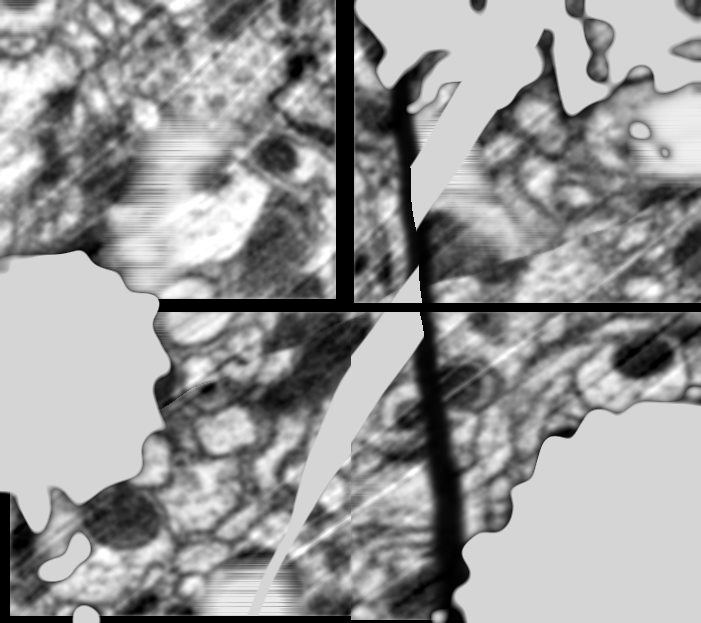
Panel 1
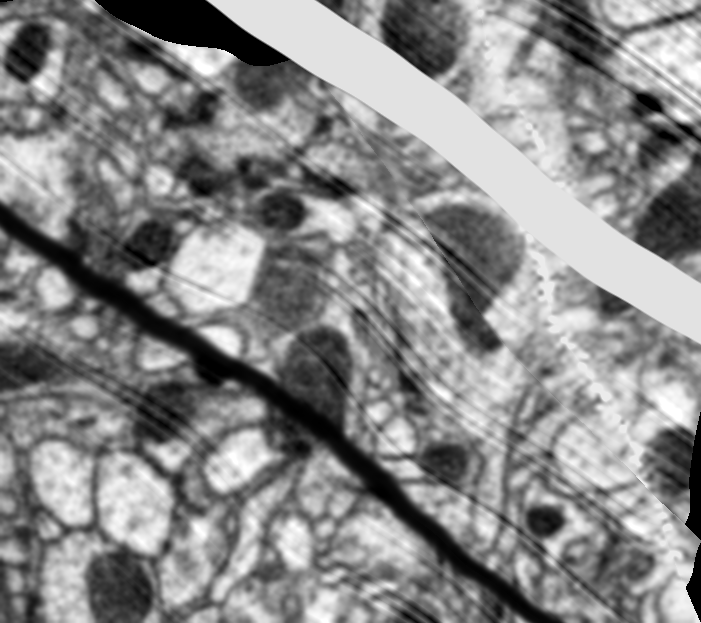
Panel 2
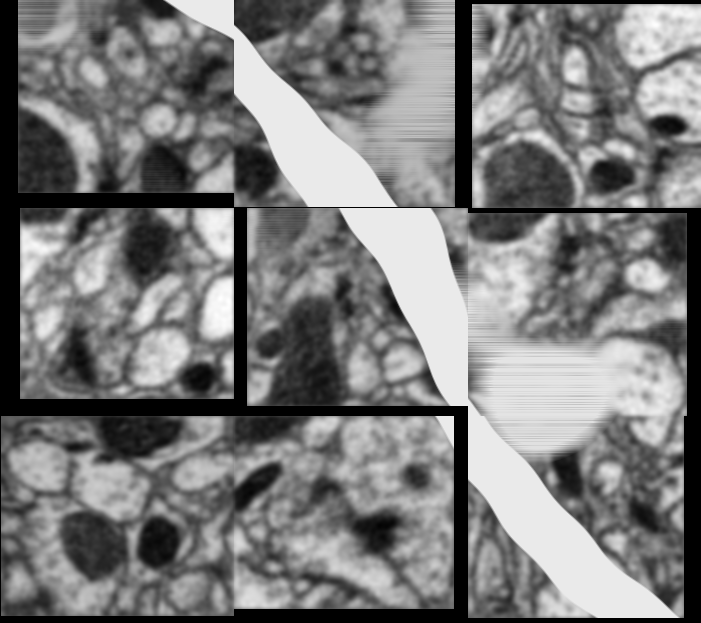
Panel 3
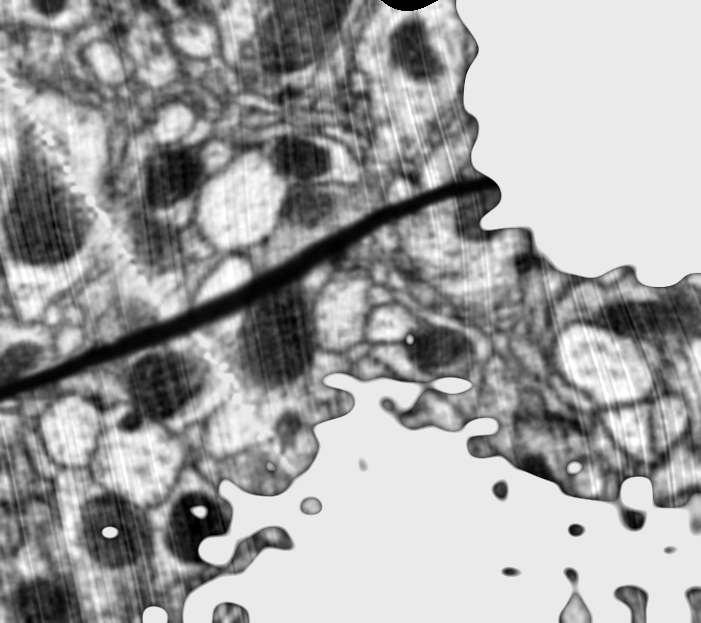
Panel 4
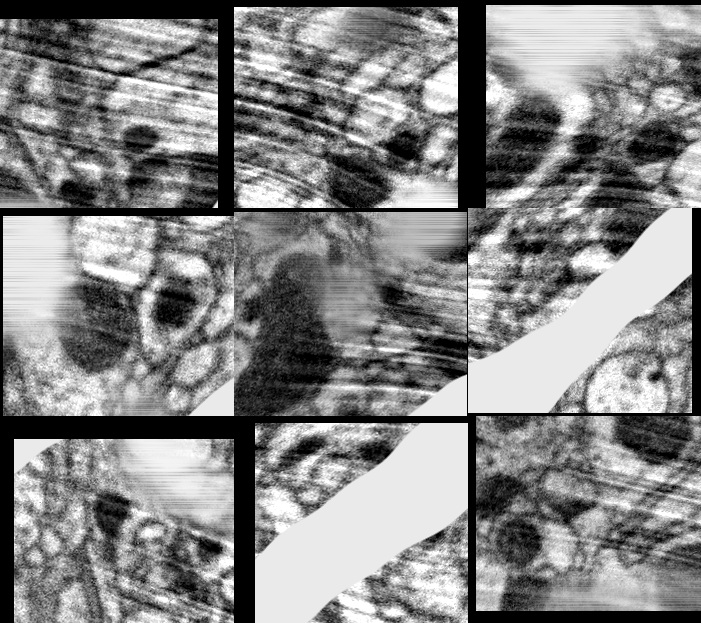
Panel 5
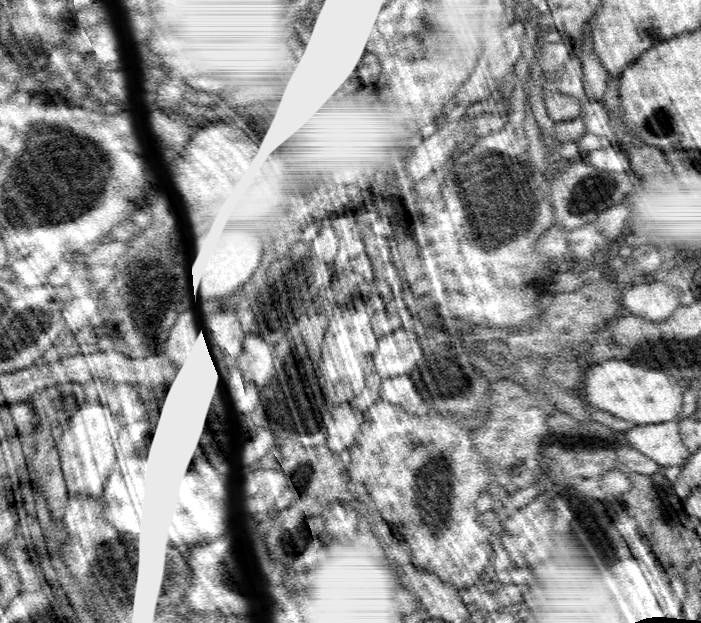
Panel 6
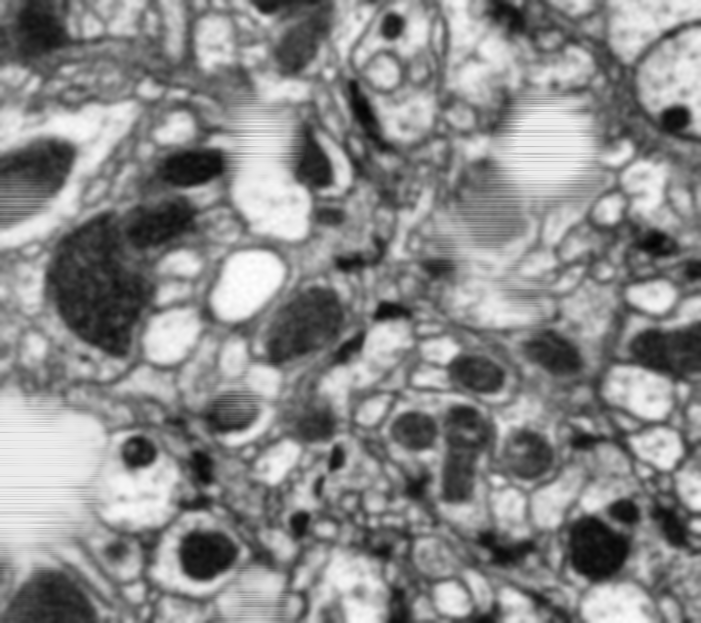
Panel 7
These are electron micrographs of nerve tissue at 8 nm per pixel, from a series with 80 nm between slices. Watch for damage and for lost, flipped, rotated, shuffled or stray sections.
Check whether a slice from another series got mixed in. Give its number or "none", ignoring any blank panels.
none

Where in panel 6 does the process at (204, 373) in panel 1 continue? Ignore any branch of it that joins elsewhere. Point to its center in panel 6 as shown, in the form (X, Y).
(226, 333)

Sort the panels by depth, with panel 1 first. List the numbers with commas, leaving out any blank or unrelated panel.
1, 2, 5, 3, 4, 6, 7

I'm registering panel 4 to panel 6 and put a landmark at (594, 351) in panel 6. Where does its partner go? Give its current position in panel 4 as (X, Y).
(562, 317)

